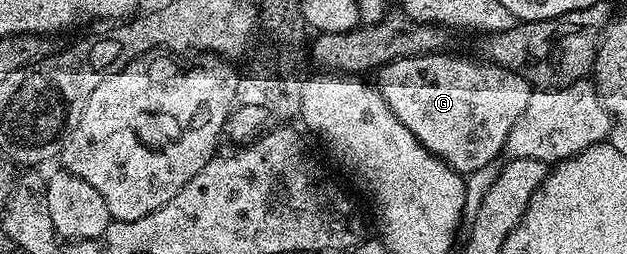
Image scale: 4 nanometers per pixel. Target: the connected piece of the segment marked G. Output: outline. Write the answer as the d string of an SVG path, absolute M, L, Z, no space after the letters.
M445 52L430 53L427 57L409 57L396 59L383 65L377 74L376 87L390 110L416 135L433 157L438 157L445 165L457 173L469 175L480 167L495 164L506 148L508 131L516 127L516 119L524 115L530 106L532 87L519 73L501 69L498 65L483 63L481 60L465 61L462 57L446 57Z

